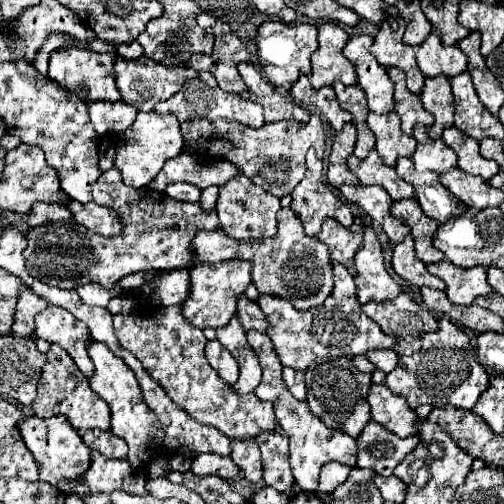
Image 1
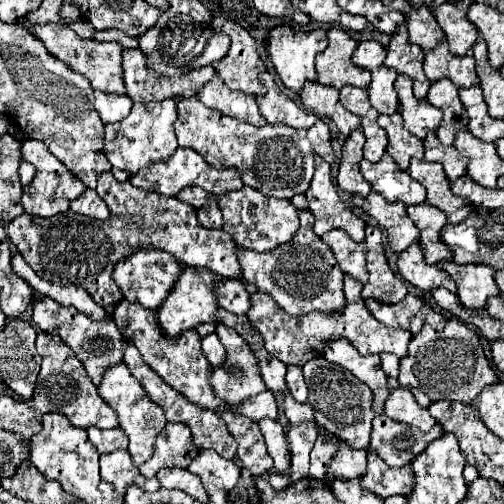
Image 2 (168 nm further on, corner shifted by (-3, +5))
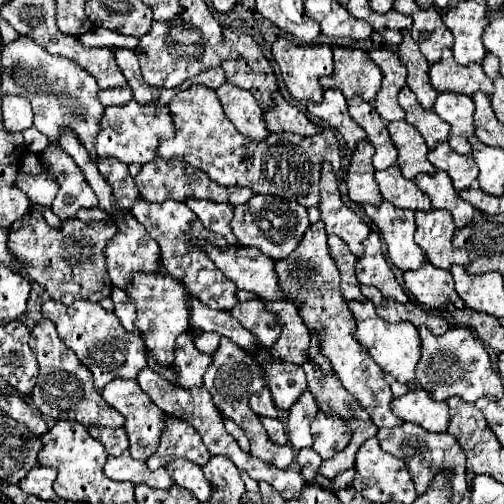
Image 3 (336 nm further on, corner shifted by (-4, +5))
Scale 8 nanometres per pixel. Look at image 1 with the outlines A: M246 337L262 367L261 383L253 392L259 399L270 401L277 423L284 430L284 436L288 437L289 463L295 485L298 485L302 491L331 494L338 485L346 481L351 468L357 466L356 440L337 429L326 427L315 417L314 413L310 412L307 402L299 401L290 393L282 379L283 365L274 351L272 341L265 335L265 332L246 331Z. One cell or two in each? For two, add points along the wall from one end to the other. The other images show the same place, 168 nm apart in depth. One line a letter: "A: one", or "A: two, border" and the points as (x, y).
A: two, border (350, 468), (335, 460), (326, 462), (319, 471), (317, 491)

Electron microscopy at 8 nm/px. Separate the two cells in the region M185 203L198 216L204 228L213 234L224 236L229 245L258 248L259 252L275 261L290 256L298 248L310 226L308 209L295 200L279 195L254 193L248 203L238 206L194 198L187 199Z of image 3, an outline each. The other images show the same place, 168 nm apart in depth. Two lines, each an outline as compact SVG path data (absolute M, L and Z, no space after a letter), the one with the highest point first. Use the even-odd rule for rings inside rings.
M254 193L248 203L234 206L233 211L231 231L238 238L239 244L258 248L259 252L275 261L290 256L290 253L298 248L310 226L308 209L295 200L288 200L279 195Z
M194 198L187 199L185 203L209 232L224 236L229 245L241 246L238 238L231 231L231 221L234 218L232 204L214 203L211 200Z

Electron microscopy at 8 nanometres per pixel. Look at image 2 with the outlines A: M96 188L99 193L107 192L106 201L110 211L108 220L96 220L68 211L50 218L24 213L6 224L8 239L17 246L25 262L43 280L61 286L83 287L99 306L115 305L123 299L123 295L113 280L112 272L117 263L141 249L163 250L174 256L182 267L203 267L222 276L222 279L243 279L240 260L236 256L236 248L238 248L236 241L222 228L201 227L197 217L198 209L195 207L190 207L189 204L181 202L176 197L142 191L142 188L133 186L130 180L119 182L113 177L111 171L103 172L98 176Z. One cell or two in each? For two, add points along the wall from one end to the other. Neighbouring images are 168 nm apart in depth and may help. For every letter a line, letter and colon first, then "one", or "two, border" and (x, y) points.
A: one

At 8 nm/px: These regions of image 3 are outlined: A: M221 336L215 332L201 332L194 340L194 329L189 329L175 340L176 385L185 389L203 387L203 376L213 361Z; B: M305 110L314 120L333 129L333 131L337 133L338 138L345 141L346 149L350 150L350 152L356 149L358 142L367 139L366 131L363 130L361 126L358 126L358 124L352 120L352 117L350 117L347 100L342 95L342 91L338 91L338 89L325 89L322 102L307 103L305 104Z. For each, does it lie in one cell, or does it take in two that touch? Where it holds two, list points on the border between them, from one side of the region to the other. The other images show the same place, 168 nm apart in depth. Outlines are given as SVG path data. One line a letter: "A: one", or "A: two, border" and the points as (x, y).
A: two, border (195, 340), (195, 347), (199, 351), (212, 355)
B: one

